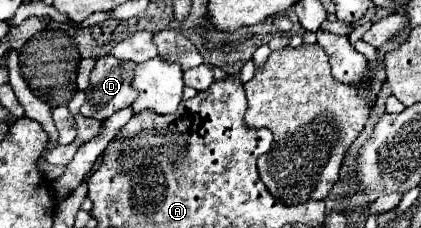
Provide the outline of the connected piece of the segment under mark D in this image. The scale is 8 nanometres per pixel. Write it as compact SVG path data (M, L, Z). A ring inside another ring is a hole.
M112 54L98 58L90 74L82 114L96 120L108 120L116 110L130 106L136 98L136 88L132 86L134 70L136 64L130 60L116 60Z

